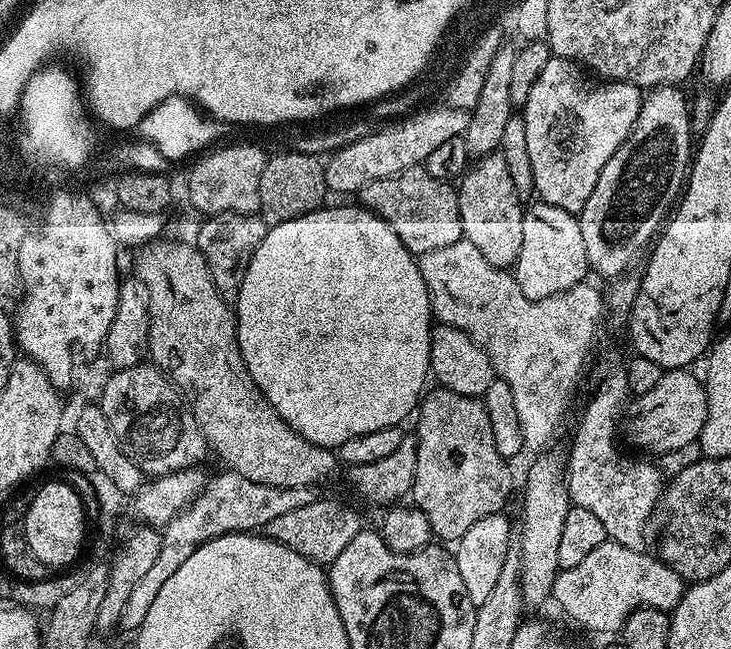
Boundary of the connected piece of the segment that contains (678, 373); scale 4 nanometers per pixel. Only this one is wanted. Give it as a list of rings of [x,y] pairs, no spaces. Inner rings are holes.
[[[668,370],[654,390],[635,397],[622,420],[622,436],[636,448],[664,456],[697,443],[708,413],[708,390],[692,370]]]

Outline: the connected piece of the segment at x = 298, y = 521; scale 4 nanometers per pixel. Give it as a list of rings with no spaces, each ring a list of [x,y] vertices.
[[[313,499],[311,504],[298,506],[298,510],[290,510],[290,514],[281,514],[274,518],[266,529],[268,539],[294,550],[294,554],[300,554],[302,558],[312,560],[321,566],[332,563],[342,550],[346,550],[350,538],[362,531],[360,516],[352,508],[344,504],[335,504],[332,500]]]

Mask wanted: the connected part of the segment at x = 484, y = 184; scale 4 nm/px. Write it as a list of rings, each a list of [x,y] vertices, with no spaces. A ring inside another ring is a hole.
[[[498,154],[481,156],[458,181],[458,210],[462,218],[463,239],[474,242],[482,258],[495,268],[511,269],[522,250],[522,218],[525,205],[514,190],[506,158]]]

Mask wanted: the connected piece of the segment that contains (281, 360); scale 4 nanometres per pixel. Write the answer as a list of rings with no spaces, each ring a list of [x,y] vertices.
[[[325,206],[302,218],[271,225],[266,238],[262,238],[258,250],[254,250],[254,258],[250,258],[246,278],[242,278],[242,290],[234,301],[236,337],[240,343],[240,353],[258,390],[262,390],[270,406],[274,406],[274,410],[278,410],[278,414],[293,430],[302,434],[302,438],[306,438],[311,444],[333,450],[339,449],[342,442],[358,434],[370,434],[370,430],[403,425],[405,423],[403,420],[408,415],[409,419],[419,405],[422,393],[425,391],[424,383],[430,380],[432,367],[430,342],[434,317],[430,294],[426,290],[426,282],[420,273],[417,257],[404,245],[402,238],[398,238],[398,234],[390,230],[390,226],[383,218],[376,216],[363,206],[350,207]]]

